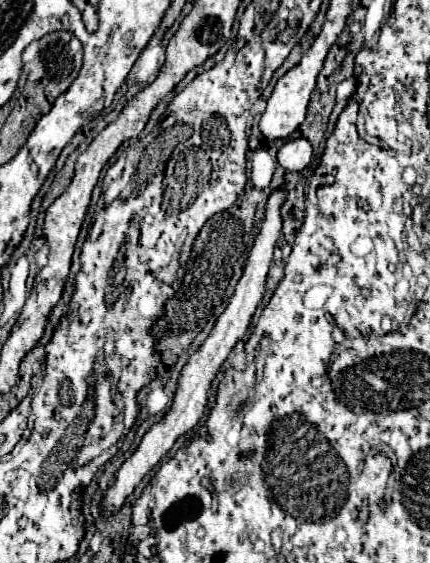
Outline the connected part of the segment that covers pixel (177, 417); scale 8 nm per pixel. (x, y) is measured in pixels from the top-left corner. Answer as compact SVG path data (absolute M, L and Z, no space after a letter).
M277 190L269 196L269 202L267 202L267 214L265 214L265 220L263 220L263 226L259 230L259 236L255 240L255 246L249 254L249 260L245 264L245 270L243 270L243 276L241 280L237 282L235 286L235 292L231 296L231 302L229 306L225 308L225 312L219 316L219 320L215 322L213 330L209 332L207 340L199 346L199 350L189 358L189 362L185 364L183 368L183 374L179 378L179 384L177 384L177 394L175 394L175 400L173 400L173 406L171 410L165 414L165 418L155 424L141 440L139 448L133 452L133 456L129 460L123 462L123 466L117 470L117 478L115 478L115 484L107 490L107 494L103 496L103 510L105 514L113 514L117 512L125 498L135 490L135 486L141 482L141 478L151 472L157 462L173 448L173 444L177 442L179 436L183 436L185 432L189 432L191 428L195 428L195 424L203 418L203 412L207 408L207 400L209 400L209 392L211 392L211 382L215 380L221 364L227 360L227 356L231 354L233 346L237 344L237 340L241 340L247 332L247 326L251 324L251 318L257 310L257 306L261 304L263 300L263 294L265 294L265 280L267 280L267 272L269 272L269 266L271 266L271 258L273 258L273 248L275 248L275 242L279 238L279 232L281 232L281 214L279 214L279 208L281 204L285 202L285 196L287 192L285 190Z

